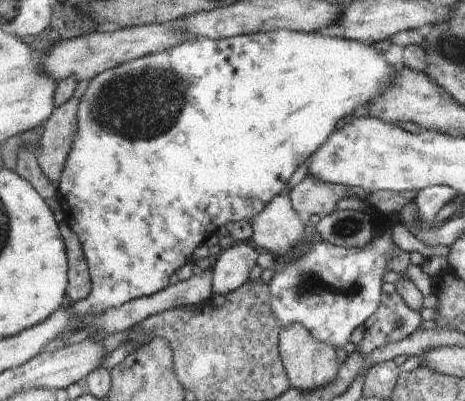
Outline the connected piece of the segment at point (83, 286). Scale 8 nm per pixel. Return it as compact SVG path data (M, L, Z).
M61 222L61 235L66 235L66 247L70 247L70 301L71 304L88 298L90 281L88 281L87 259L77 233L70 229L65 222Z

